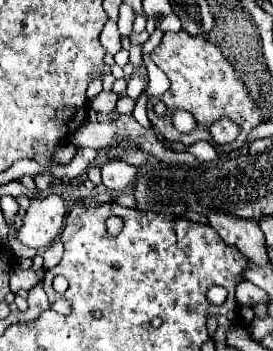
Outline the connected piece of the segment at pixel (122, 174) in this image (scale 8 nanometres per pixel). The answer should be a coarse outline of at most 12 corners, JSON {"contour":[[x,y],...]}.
{"contour":[[123,160],[105,162],[103,184],[123,192],[137,178],[137,168]]}

